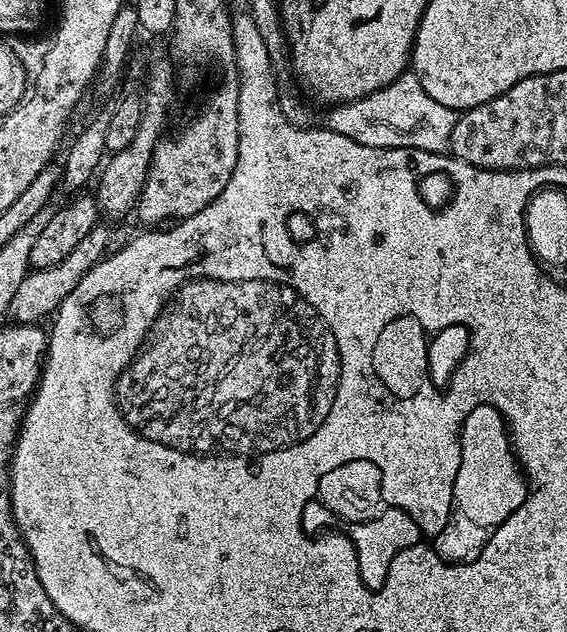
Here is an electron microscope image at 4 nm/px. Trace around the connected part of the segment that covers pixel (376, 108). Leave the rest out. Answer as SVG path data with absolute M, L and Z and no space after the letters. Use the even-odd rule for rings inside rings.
M407 70L395 82L375 90L370 96L358 100L350 100L347 104L335 104L328 109L323 120L324 127L331 129L335 134L343 134L343 138L351 138L351 142L359 142L363 146L376 148L410 148L411 150L427 150L428 152L449 152L451 130L455 130L458 113L452 108L435 102L427 90L419 83L419 78L412 70Z

